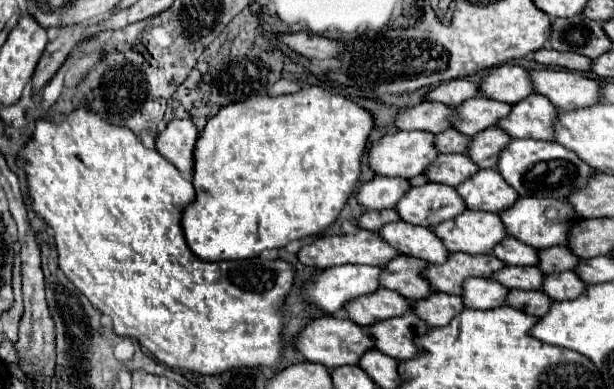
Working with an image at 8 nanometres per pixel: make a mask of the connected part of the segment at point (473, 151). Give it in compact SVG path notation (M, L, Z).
M496 126L488 128L472 138L468 156L480 168L496 168L496 158L500 156L500 150L504 150L504 146L508 142L512 142L512 138L508 138L508 134L504 134L502 130L496 130Z

